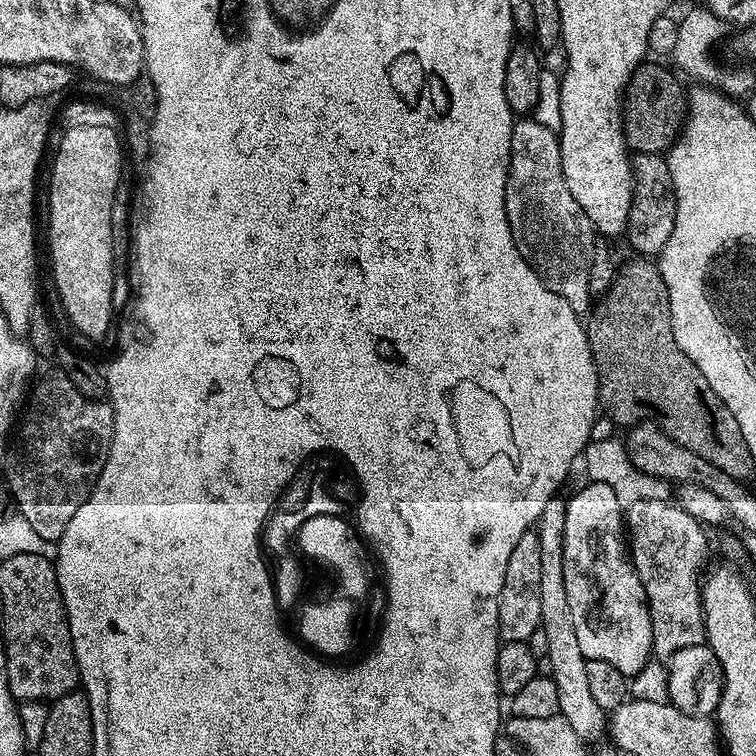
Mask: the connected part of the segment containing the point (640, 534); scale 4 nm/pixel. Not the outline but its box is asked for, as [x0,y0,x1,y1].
[626,500,708,662]

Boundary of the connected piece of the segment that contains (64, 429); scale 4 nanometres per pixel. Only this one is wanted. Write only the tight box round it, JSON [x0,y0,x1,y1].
[2,370,112,542]

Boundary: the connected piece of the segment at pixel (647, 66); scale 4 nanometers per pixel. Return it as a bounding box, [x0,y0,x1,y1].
[622,62,689,153]

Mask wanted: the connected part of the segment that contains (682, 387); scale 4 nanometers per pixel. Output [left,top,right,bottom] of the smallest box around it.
[586,258,754,481]

